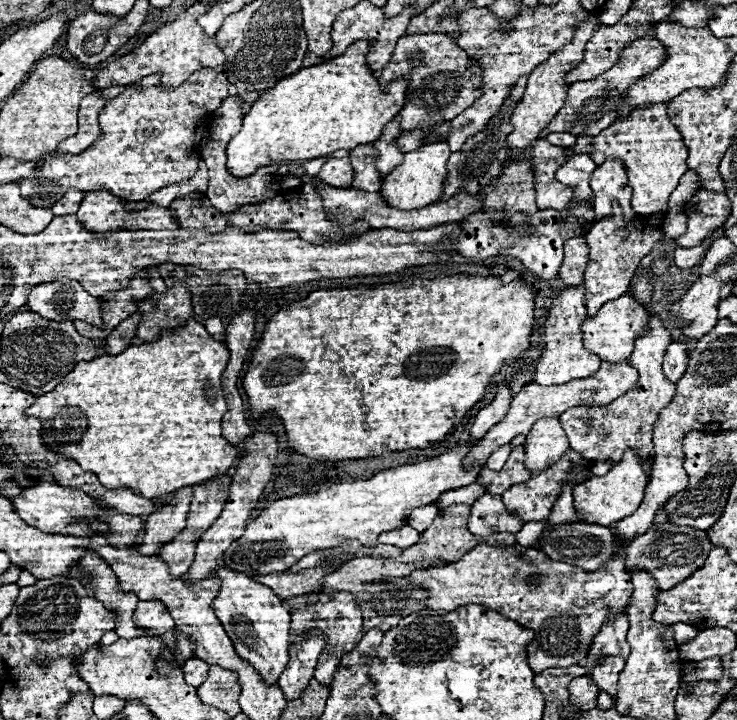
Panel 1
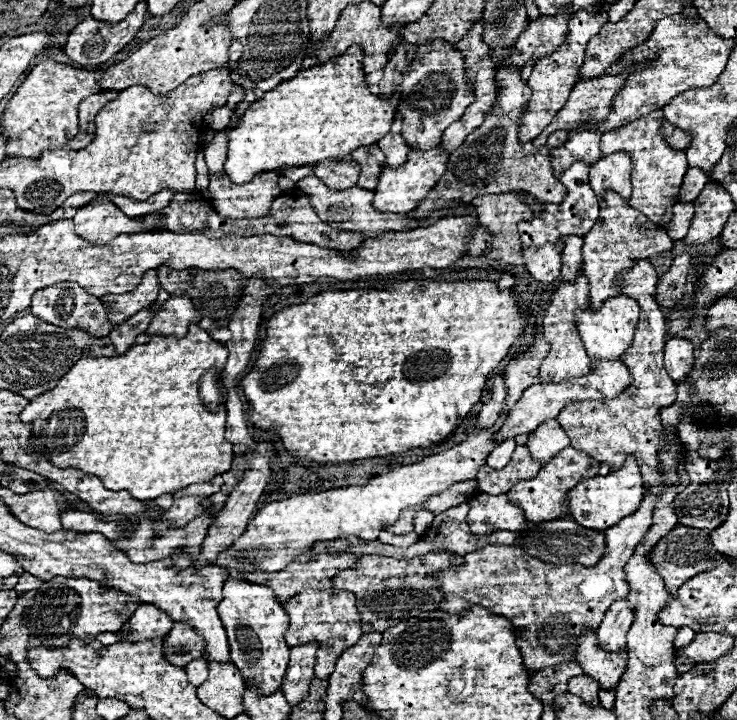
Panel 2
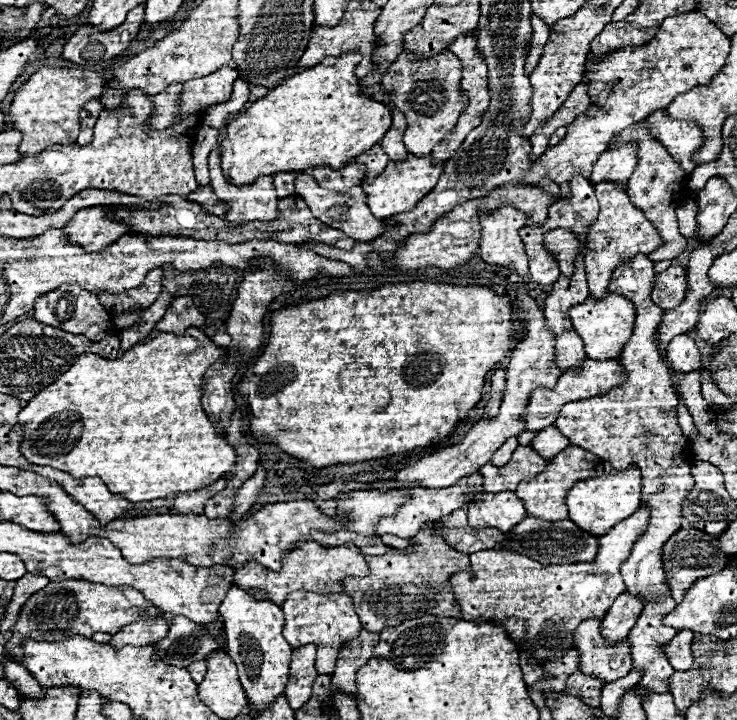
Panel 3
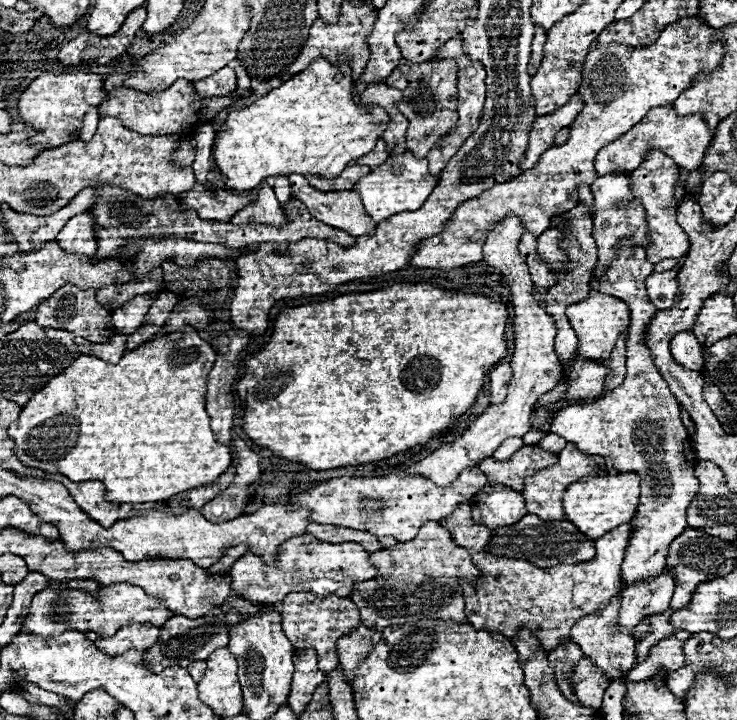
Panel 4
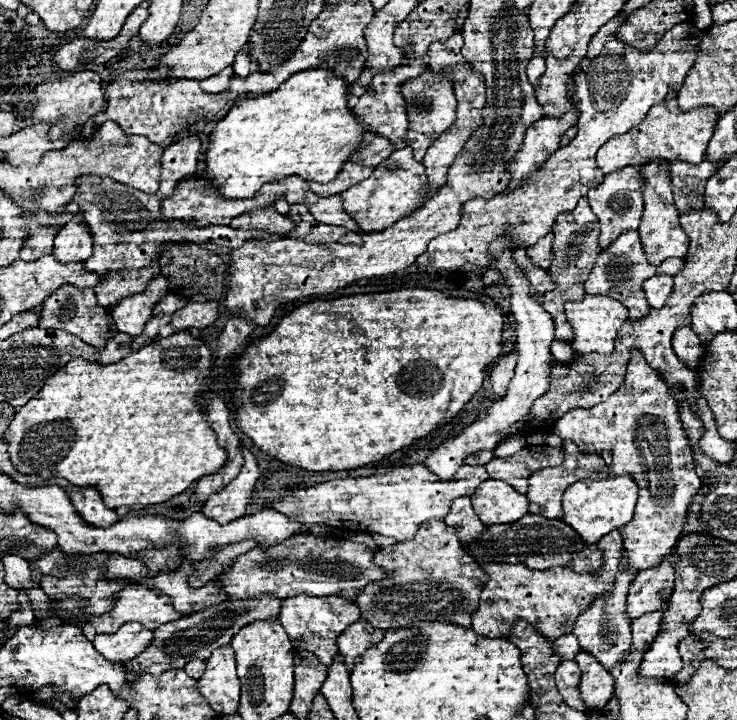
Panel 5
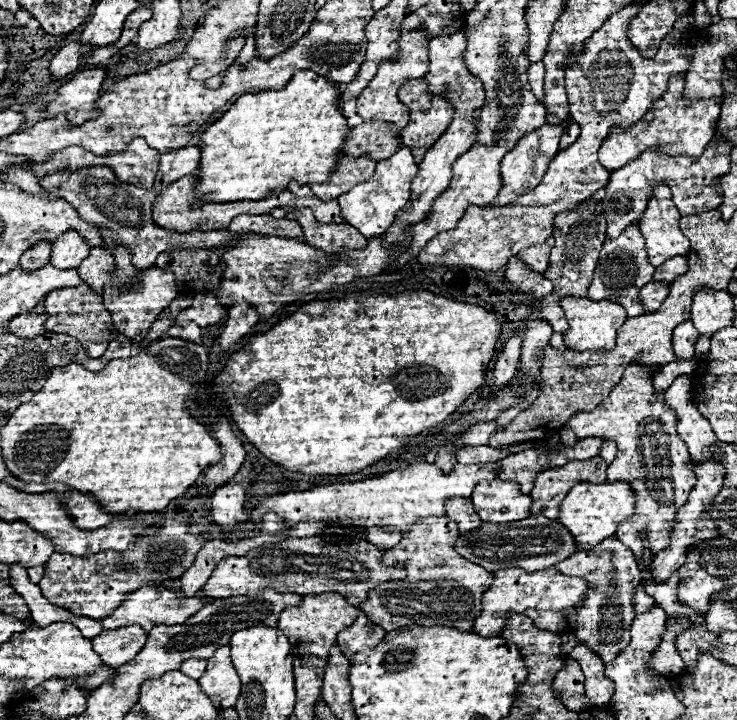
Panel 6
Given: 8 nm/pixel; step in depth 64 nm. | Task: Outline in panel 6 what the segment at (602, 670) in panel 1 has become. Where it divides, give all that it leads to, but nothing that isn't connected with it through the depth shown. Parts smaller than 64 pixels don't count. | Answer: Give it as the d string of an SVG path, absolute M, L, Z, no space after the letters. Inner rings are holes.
M616 536L604 540L592 550L574 552L566 560L558 562L556 568L560 568L562 574L580 576L588 582L588 594L580 606L576 606L576 622L572 634L588 644L604 664L612 662L620 650L624 650L630 642L630 624L632 618L636 618L634 612L634 592L640 584L640 568L636 564L636 558L632 556L632 550L628 550Z

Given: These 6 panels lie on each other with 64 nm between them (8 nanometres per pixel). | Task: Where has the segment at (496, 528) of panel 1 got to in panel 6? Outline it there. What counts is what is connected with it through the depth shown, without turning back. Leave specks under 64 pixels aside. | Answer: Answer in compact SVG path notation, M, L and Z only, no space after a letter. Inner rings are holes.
M492 480L476 484L476 490L472 492L472 502L482 522L502 524L528 518L532 498L528 498L528 494L520 490L518 482Z

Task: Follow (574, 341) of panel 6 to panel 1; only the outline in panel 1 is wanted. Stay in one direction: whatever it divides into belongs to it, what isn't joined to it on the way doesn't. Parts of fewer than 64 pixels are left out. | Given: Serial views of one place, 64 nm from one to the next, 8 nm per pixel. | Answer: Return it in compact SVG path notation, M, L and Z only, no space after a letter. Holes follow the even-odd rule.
M620 296L612 302L606 302L596 316L586 318L582 322L582 336L584 336L584 346L588 350L592 350L592 354L596 354L600 360L606 362L626 362L628 354L634 348L634 340L646 330L648 326L648 314L644 310L644 306L634 300L632 296Z

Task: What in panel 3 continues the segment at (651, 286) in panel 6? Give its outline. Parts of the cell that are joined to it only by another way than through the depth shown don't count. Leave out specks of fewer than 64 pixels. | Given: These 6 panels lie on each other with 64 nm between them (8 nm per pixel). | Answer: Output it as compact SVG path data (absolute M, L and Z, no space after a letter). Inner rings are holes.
M670 266L668 270L656 274L652 282L652 302L660 306L662 310L676 308L686 294L686 282L684 282L684 268L682 266Z

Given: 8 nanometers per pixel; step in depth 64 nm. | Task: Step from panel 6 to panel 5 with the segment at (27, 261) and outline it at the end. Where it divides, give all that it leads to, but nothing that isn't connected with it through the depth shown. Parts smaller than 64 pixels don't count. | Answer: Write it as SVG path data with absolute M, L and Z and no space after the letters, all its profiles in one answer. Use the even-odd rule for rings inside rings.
M32 224L32 236L28 240L24 240L24 248L20 250L20 260L28 260L28 262L36 262L36 258L42 258L44 254L48 254L48 250L52 250L52 242L56 236L56 228L40 228L36 224Z

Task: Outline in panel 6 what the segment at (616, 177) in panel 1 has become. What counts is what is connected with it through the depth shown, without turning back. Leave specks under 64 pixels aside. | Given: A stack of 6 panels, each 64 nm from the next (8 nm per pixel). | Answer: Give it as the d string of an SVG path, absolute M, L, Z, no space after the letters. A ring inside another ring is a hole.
M678 74L668 80L668 90L652 104L648 114L640 118L640 122L628 126L628 130L610 130L608 138L604 140L604 146L600 146L600 164L606 170L618 170L630 160L638 158L646 148L656 146L660 152L676 156L676 154L688 154L692 158L698 158L706 144L712 140L714 130L712 126L718 120L720 102L684 102L684 82L686 76Z

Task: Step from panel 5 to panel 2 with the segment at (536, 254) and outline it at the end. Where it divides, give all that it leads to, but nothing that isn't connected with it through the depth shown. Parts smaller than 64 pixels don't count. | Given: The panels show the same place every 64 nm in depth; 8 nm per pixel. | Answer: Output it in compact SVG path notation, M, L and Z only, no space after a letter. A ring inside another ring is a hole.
M568 236L562 246L562 280L574 282L582 268L582 244L584 238Z

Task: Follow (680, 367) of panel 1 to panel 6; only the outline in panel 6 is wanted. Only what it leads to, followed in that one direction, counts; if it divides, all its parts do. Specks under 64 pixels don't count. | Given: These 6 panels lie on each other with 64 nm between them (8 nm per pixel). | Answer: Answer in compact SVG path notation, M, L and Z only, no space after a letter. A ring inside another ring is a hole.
M692 320L682 322L674 328L672 334L672 350L678 360L688 360L694 358L694 344L698 340L698 330L692 326Z

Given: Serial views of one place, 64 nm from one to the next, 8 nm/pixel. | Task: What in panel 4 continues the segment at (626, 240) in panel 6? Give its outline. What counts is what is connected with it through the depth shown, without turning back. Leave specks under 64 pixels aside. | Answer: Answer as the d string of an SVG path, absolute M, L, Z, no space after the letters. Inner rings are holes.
M620 242L620 246L616 248L616 262L612 262L612 266L608 266L608 274L604 274L604 278L592 278L590 280L588 286L590 286L592 292L602 292L602 294L608 294L608 296L616 296L630 306L630 330L628 330L628 344L626 344L626 358L628 358L626 360L626 378L616 390L612 390L600 402L580 404L580 406L566 406L566 408L558 410L558 414L554 416L554 420L550 424L552 434L560 434L568 442L574 442L578 446L578 450L584 450L584 454L608 456L613 462L613 468L616 468L618 472L632 470L632 472L640 474L642 494L640 494L636 514L630 522L632 524L632 534L628 538L626 556L624 556L624 562L622 562L622 578L626 580L628 586L634 584L636 580L656 576L664 570L666 556L668 556L668 546L672 544L672 538L676 538L676 534L682 534L686 530L686 526L688 526L686 524L686 510L688 510L690 502L694 500L694 496L698 494L698 478L694 476L696 456L694 456L694 450L692 450L690 434L682 426L680 404L674 398L674 394L670 392L666 380L660 376L658 368L654 366L654 362L650 358L648 348L642 342L648 322L658 312L646 296L646 278L652 272L654 272L654 264L646 260L646 250L644 248L636 246L634 242Z

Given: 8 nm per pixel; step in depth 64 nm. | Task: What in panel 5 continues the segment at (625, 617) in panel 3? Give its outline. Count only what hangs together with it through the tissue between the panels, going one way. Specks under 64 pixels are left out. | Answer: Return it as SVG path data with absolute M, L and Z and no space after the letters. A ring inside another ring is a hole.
M674 552L666 554L660 560L660 566L652 570L644 570L636 576L634 584L628 592L628 616L630 620L640 618L640 614L648 614L652 610L664 608L664 602L660 600L662 588L674 586Z

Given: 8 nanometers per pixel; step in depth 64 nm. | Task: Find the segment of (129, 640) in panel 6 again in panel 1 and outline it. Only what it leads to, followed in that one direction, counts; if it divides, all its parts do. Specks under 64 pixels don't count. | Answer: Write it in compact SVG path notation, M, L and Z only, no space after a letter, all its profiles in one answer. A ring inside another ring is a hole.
M140 600L138 608L134 610L132 620L142 630L148 630L150 636L156 636L156 634L162 636L162 634L174 630L174 620L170 618L170 614L164 610L162 602L158 602L158 600L146 600L146 602Z

